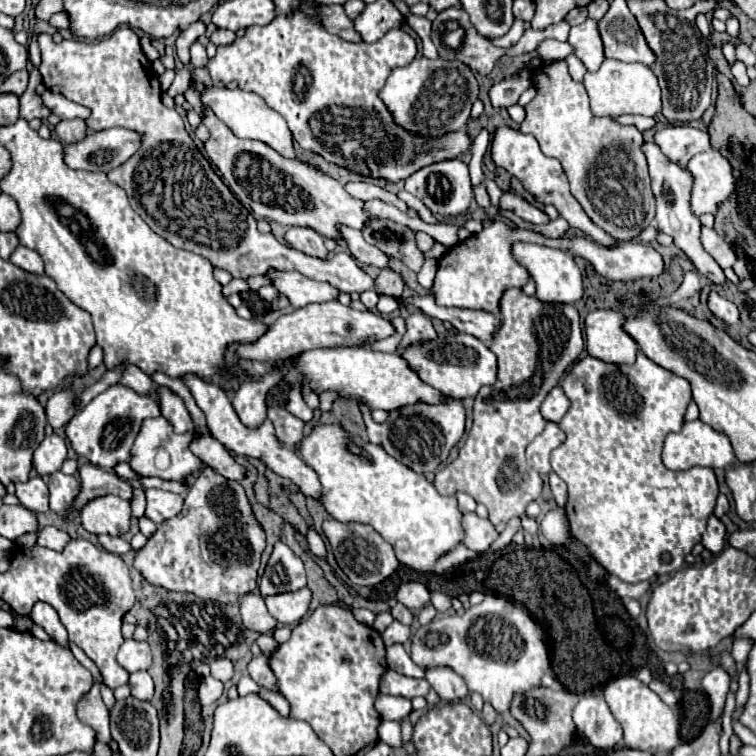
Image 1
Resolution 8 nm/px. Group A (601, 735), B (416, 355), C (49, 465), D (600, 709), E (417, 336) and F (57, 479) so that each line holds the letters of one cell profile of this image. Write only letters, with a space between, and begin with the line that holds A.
A D
B
C
E
F

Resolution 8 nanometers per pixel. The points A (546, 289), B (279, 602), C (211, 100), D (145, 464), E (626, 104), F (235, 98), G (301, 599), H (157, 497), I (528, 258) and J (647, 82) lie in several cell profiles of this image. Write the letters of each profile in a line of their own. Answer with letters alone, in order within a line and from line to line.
A I
B G
C F
D
E J
H

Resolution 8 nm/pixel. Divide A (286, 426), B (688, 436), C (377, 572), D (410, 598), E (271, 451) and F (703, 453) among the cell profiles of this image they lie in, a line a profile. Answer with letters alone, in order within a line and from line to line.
A
B F
C
D
E

